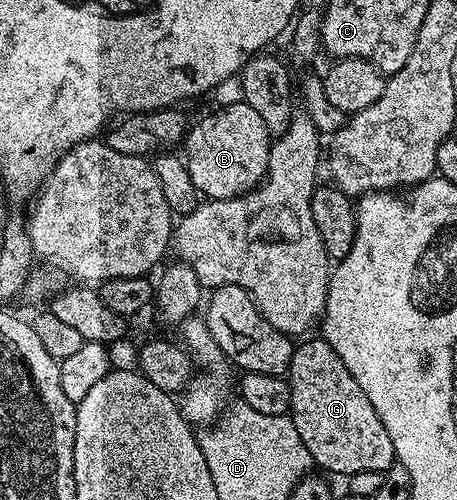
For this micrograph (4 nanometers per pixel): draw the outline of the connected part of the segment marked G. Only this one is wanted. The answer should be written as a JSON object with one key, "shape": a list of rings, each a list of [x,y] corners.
{"shape":[[[310,337],[302,340],[307,342],[299,341],[295,345],[288,381],[292,392],[289,416],[296,424],[296,432],[300,432],[300,440],[304,440],[304,448],[308,448],[311,463],[315,467],[323,466],[324,469],[343,476],[369,470],[383,472],[389,470],[395,465],[396,459],[392,436],[388,436],[388,428],[380,424],[380,416],[376,416],[376,408],[372,408],[368,396],[364,396],[360,384],[356,384],[356,380],[352,377],[352,372],[344,368],[344,360],[340,360],[340,356],[332,352],[332,348],[322,337]]]}

